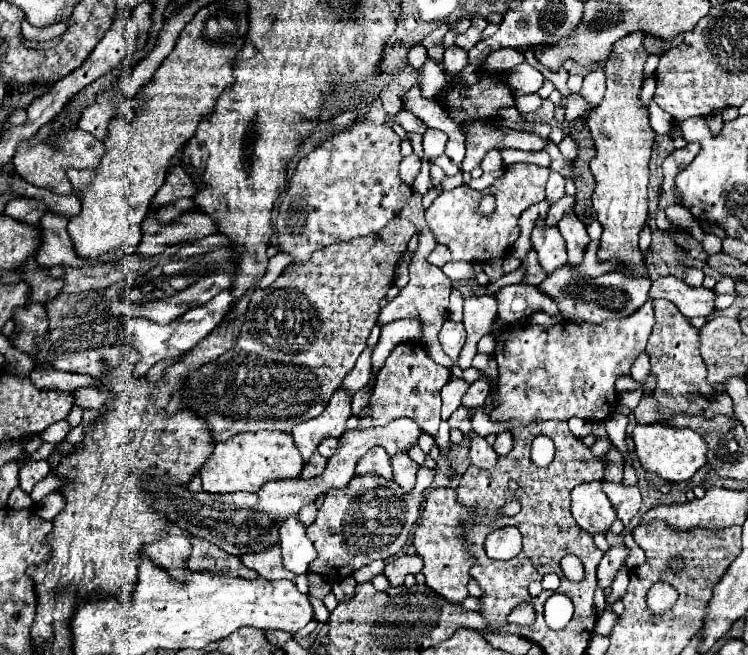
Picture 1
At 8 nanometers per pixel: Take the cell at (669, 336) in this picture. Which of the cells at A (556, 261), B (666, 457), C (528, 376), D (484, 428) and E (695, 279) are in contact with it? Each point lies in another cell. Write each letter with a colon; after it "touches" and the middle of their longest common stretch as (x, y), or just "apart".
A: apart
B: touches (649, 423)
C: touches (653, 325)
D: apart
E: apart

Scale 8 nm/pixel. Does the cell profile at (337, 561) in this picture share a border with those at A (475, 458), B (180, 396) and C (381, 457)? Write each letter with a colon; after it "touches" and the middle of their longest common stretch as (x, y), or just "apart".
A: apart
B: apart
C: touches (375, 473)

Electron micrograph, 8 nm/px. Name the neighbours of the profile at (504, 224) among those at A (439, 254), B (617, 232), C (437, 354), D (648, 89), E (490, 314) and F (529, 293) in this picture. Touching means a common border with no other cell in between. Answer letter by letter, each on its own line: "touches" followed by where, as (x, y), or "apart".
A: touches (447, 247)
B: apart
C: touches (433, 234)
D: apart
E: apart
F: apart

